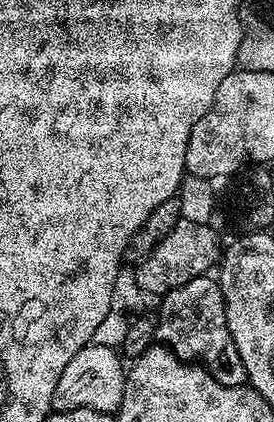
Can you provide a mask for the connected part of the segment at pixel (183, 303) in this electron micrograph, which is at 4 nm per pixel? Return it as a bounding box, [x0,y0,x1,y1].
[156,276,247,385]

